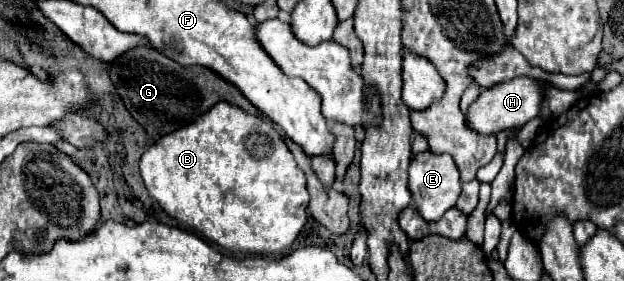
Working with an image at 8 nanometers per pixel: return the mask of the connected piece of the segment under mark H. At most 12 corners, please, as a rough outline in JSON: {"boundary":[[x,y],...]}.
{"boundary":[[514,78],[484,90],[470,130],[498,134],[536,118],[544,84]]}

